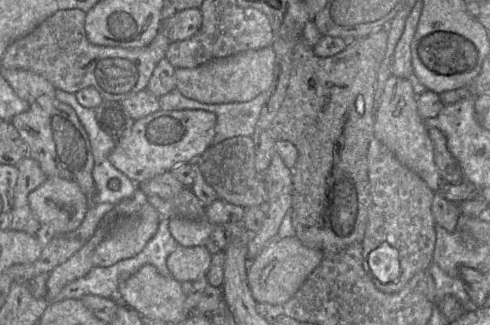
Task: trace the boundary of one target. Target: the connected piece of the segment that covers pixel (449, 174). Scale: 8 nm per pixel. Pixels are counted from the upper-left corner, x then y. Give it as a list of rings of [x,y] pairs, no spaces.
[[[429,128],[429,136],[433,143],[434,160],[443,182],[460,184],[467,181],[464,172],[447,147],[447,138],[438,128]]]

